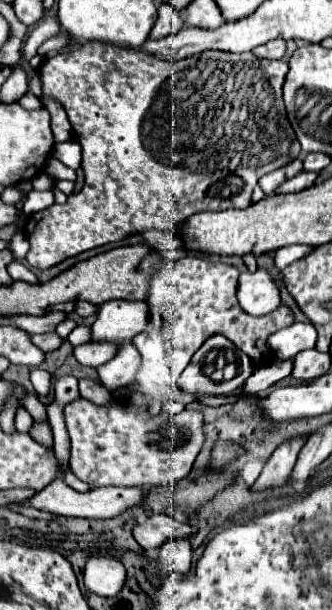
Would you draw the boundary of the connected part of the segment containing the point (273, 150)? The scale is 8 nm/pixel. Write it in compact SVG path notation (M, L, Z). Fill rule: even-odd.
M100 41L84 43L78 47L72 47L68 51L60 51L54 57L48 57L44 65L40 67L38 77L42 83L42 93L48 97L54 97L64 111L68 113L70 125L72 125L72 135L74 139L82 145L82 169L86 175L86 185L68 197L64 205L54 203L52 207L32 213L26 223L24 223L24 235L30 243L30 251L26 255L28 263L38 269L48 269L66 257L78 255L82 251L120 241L132 233L142 233L146 229L160 229L172 233L186 217L200 213L200 211L224 211L224 209L246 209L250 205L252 191L258 183L260 177L266 173L272 173L284 165L288 165L292 159L300 157L300 143L296 141L294 129L288 123L284 103L282 103L282 85L284 77L288 73L288 63L284 61L270 61L270 59L258 59L252 53L224 53L224 51L204 51L196 53L196 57L186 57L184 61L166 61L160 57L154 57L152 53L146 51L136 51L136 49L120 49L112 47ZM178 133L190 133L188 141L176 141L174 135Z

